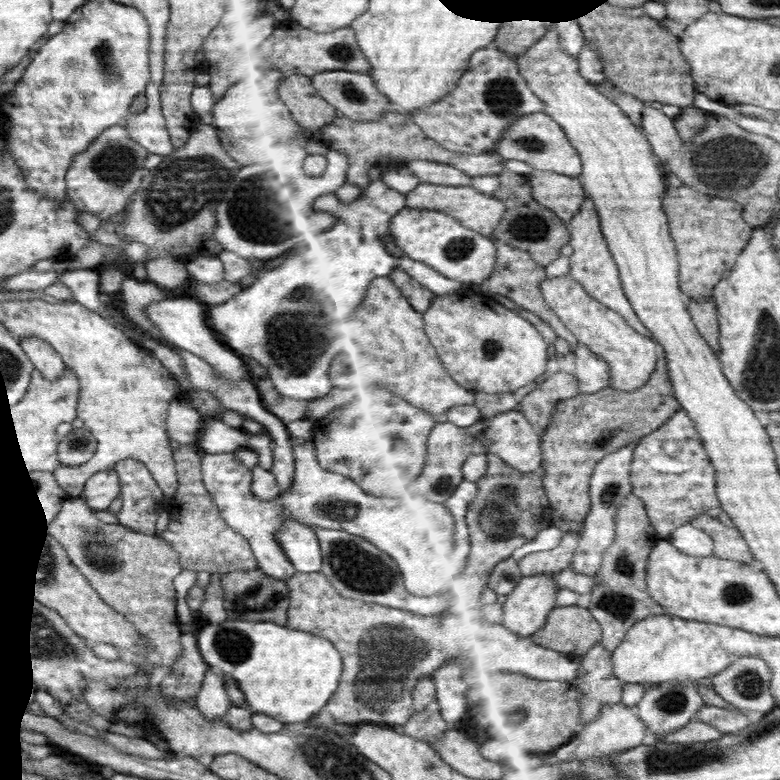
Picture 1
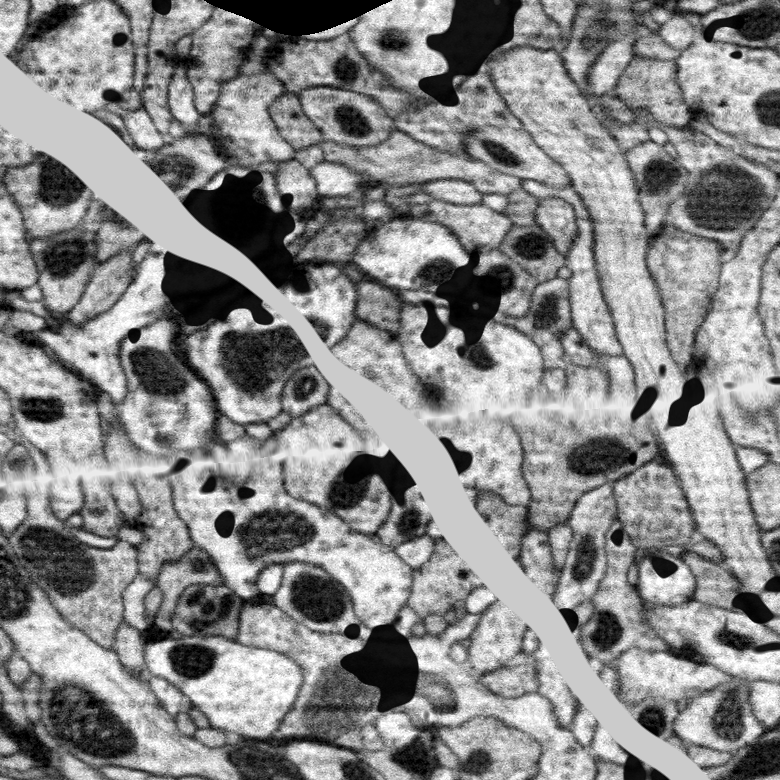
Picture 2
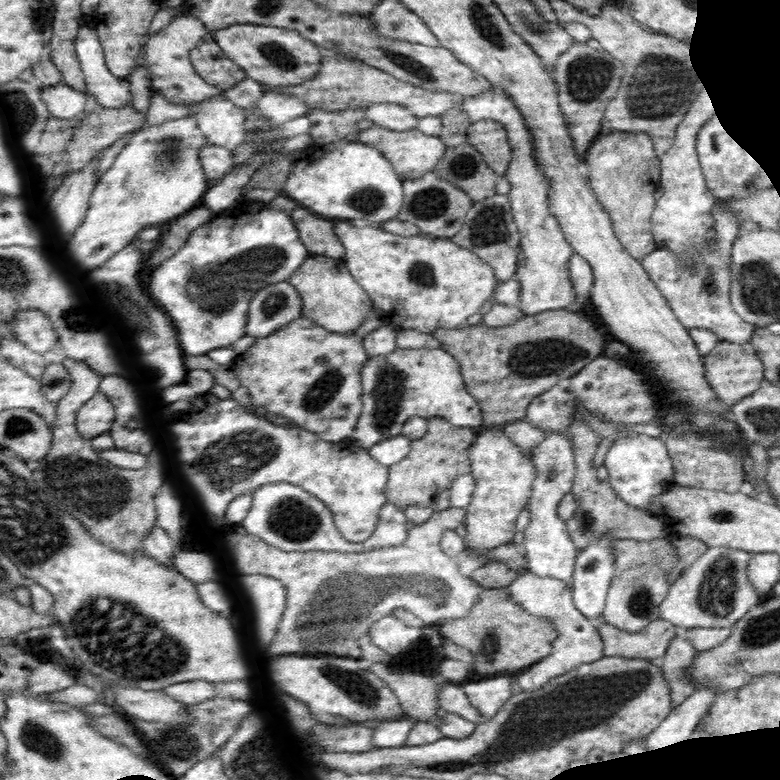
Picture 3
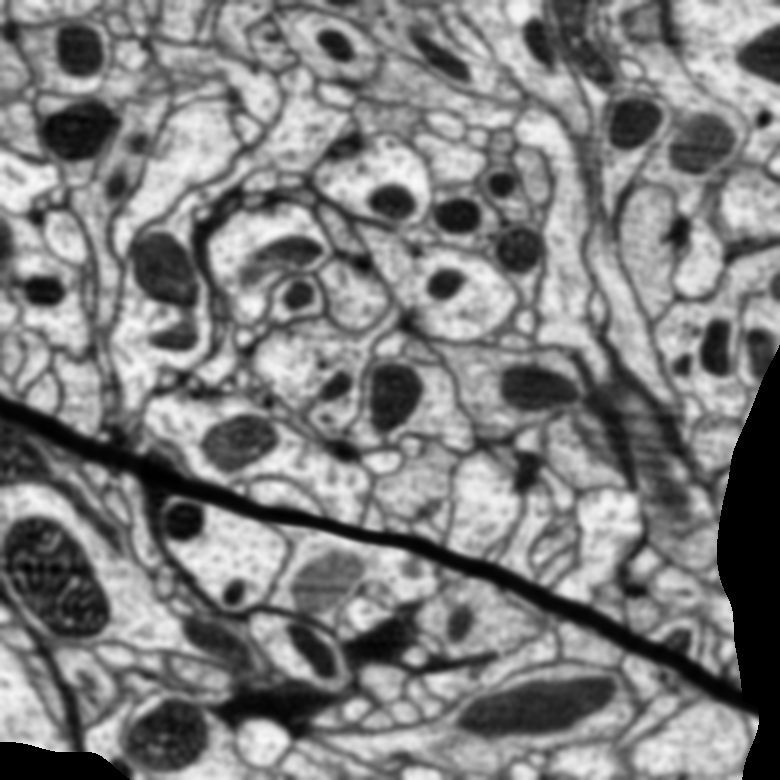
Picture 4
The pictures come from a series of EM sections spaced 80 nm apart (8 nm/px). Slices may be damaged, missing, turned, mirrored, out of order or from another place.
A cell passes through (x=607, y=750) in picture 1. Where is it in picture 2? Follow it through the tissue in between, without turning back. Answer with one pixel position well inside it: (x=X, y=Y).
(x=348, y=683)

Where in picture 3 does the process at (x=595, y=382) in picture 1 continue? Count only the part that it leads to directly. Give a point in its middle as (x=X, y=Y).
(x=544, y=275)

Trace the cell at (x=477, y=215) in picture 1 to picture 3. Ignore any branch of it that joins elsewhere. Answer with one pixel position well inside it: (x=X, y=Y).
(x=413, y=155)

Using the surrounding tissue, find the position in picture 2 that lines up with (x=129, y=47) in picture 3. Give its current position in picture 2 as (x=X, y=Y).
(x=213, y=92)

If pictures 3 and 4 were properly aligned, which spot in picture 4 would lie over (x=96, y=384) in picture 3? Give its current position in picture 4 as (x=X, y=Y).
(x=44, y=366)

